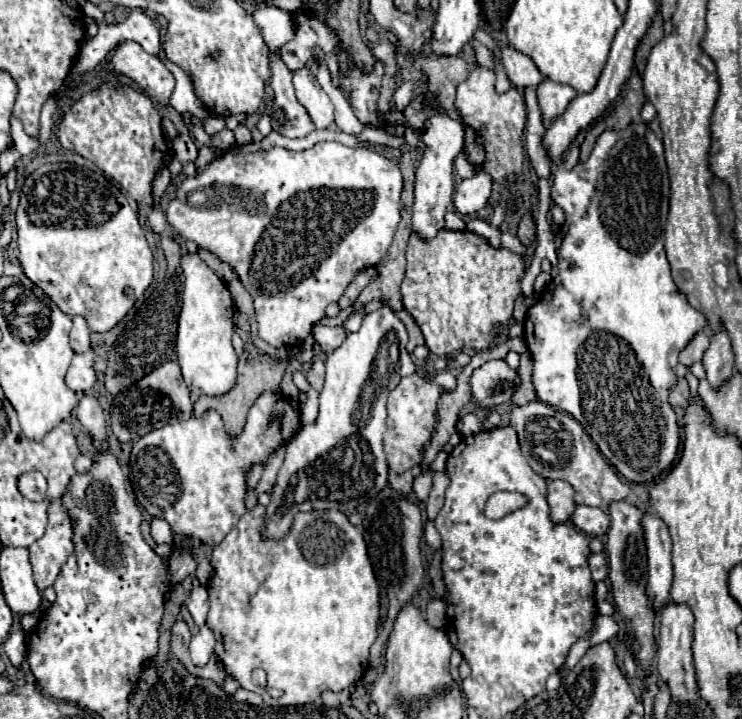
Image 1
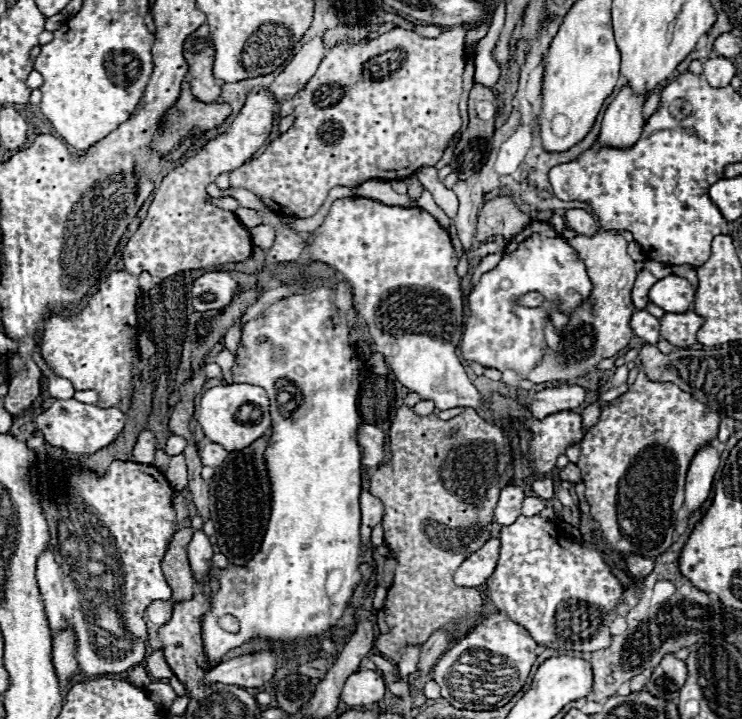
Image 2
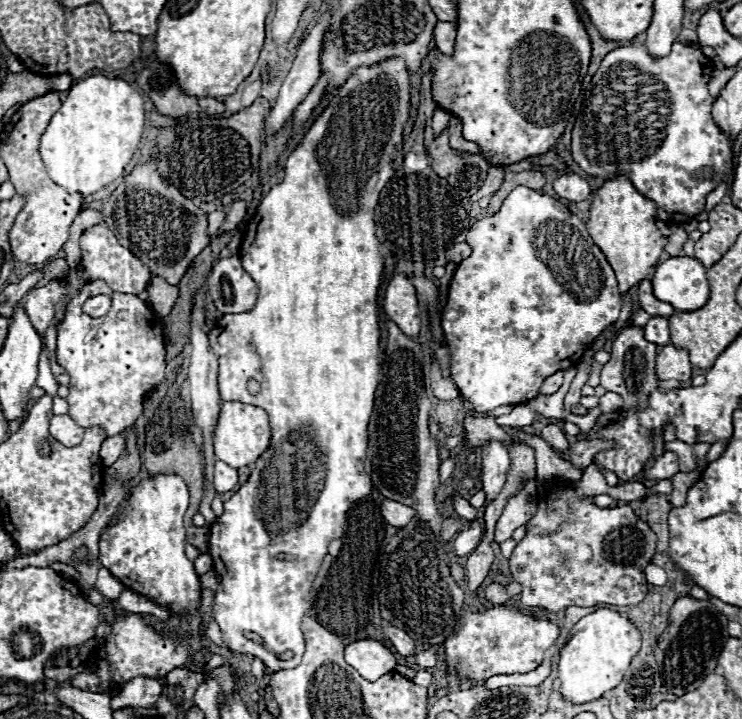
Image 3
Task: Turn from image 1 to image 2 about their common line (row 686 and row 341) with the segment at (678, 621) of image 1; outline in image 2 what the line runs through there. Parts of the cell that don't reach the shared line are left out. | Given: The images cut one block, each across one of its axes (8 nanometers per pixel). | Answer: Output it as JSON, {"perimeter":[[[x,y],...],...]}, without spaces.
{"perimeter":[[[689,310],[683,314],[665,313],[662,316],[660,336],[678,348],[688,348],[696,342],[696,332],[702,326],[702,316]]]}

